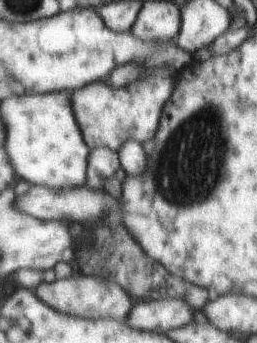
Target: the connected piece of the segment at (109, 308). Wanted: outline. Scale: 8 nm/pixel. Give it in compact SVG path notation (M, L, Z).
M83 273L77 278L65 277L64 279L43 281L35 294L43 302L51 305L51 308L76 317L90 319L109 317L118 321L125 321L133 308L131 298L121 286L112 281Z

